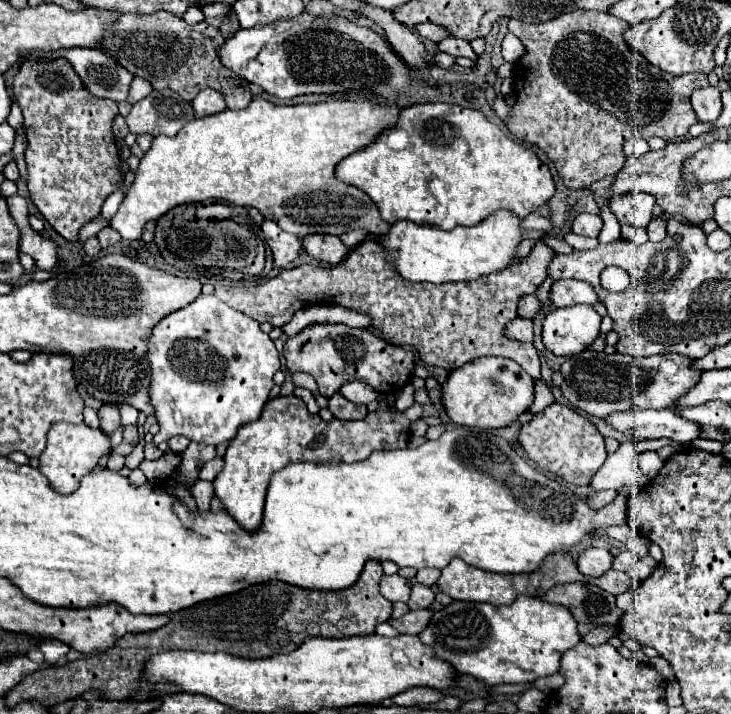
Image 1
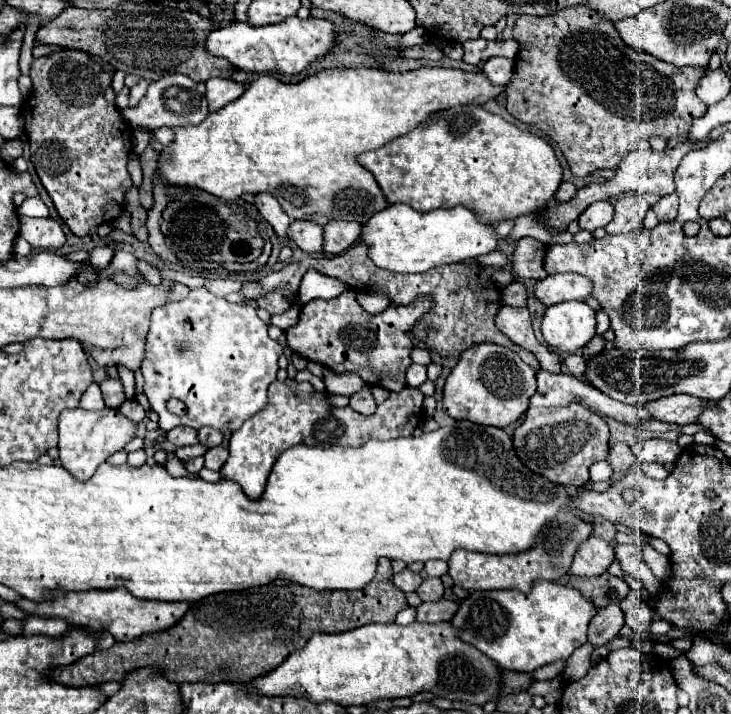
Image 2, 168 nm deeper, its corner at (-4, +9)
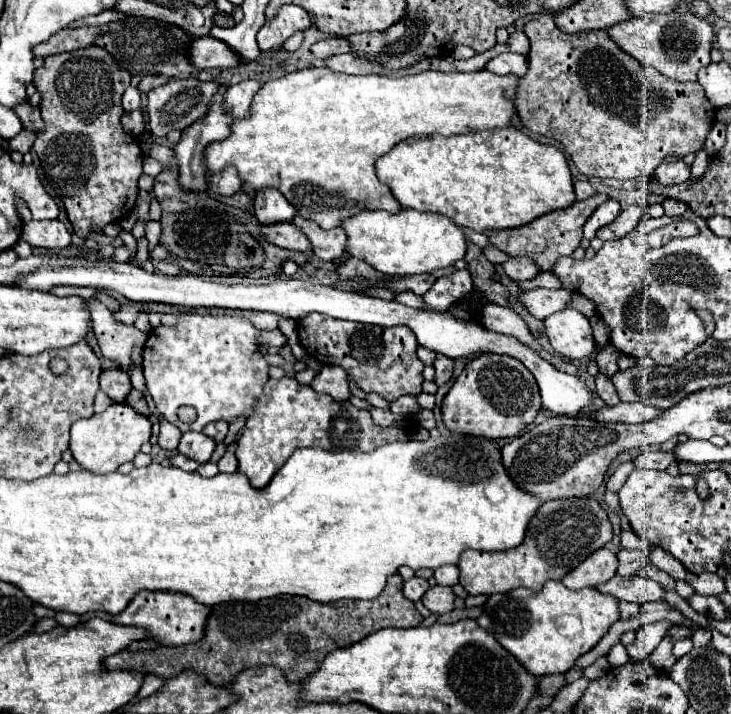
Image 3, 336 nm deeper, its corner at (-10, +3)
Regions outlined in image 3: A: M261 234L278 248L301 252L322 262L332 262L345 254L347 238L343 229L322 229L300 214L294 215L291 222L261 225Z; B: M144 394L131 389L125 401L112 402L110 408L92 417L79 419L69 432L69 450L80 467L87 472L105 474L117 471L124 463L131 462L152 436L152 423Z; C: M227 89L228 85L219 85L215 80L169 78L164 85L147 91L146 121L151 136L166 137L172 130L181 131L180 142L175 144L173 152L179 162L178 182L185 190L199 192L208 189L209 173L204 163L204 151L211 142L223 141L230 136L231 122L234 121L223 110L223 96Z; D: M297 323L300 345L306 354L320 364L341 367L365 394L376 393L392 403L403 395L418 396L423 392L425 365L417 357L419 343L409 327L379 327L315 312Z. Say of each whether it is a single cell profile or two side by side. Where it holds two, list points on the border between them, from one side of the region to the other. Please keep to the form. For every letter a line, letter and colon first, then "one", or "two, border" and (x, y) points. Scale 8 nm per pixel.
A: two, border (291, 223), (309, 240), (313, 256)
B: two, border (124, 401), (136, 411), (147, 416)
C: two, border (219, 85), (209, 101), (208, 110), (205, 114), (181, 131)
D: one

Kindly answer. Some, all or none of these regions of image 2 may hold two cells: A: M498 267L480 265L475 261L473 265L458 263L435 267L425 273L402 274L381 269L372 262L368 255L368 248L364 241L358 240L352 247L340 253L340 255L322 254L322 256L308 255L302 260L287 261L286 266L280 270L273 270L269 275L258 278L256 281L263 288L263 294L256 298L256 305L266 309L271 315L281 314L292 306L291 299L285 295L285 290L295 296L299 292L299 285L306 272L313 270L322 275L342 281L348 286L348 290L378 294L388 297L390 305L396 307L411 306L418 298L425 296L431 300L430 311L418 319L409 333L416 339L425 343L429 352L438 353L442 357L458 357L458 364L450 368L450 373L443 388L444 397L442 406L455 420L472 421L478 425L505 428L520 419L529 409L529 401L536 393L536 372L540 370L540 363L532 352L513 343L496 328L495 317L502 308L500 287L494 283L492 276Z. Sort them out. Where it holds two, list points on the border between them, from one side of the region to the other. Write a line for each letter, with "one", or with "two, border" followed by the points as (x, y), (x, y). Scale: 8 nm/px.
A: two, border (459, 358), (473, 344), (502, 344), (513, 350), (536, 371)

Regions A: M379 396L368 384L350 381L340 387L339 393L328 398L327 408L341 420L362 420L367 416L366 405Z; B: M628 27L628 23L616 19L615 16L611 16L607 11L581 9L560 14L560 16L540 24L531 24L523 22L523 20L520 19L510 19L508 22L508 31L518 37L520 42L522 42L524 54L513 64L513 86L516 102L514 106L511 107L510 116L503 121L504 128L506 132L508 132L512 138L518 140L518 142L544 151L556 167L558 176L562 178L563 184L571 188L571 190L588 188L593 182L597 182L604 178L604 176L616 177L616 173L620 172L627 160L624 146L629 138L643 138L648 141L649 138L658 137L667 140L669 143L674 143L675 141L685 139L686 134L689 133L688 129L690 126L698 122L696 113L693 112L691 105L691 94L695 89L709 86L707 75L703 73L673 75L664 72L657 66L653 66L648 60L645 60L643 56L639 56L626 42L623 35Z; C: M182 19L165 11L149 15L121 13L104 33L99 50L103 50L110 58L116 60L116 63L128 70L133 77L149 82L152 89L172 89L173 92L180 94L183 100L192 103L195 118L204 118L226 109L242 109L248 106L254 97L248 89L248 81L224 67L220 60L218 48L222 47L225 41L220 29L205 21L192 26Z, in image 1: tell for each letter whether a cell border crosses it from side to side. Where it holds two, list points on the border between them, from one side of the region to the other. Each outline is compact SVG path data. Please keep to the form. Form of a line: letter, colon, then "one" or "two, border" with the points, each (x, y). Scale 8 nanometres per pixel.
A: two, border (339, 393), (354, 403), (365, 405)
B: one
C: two, border (191, 101), (202, 89), (213, 87), (223, 96), (227, 108)

